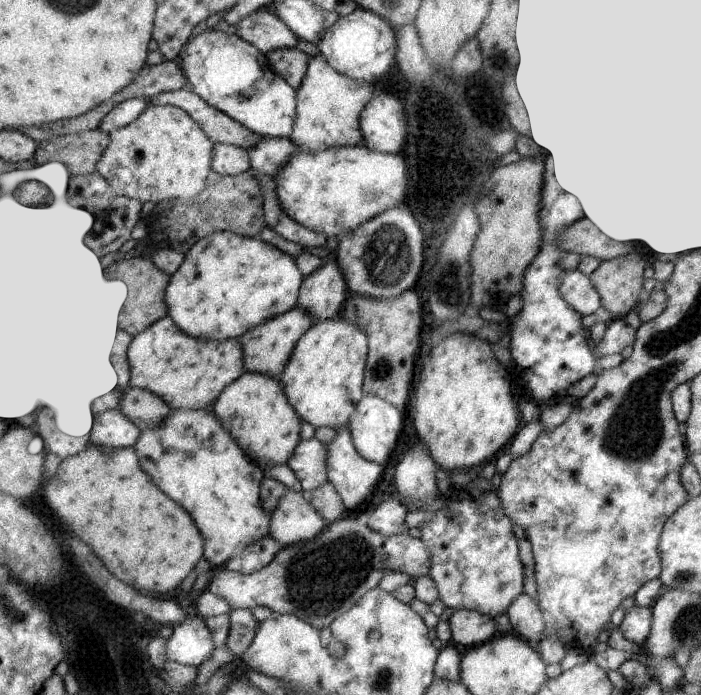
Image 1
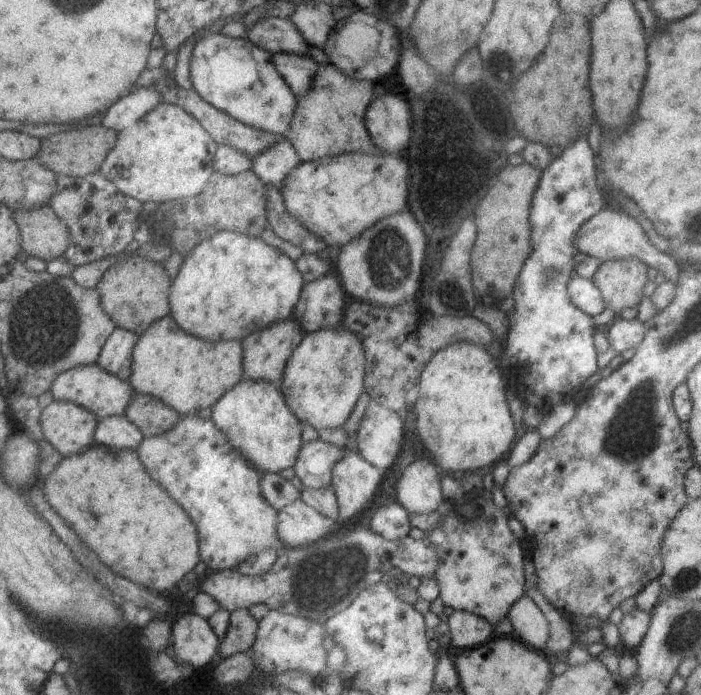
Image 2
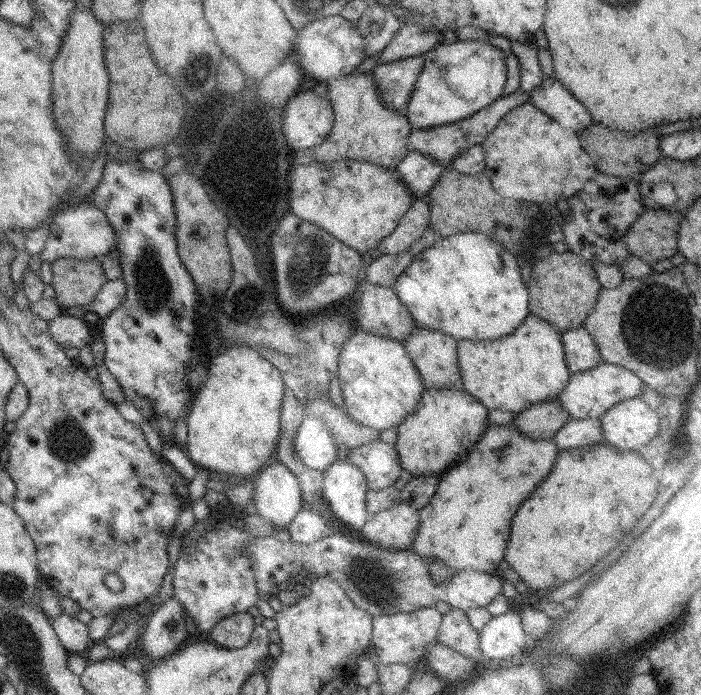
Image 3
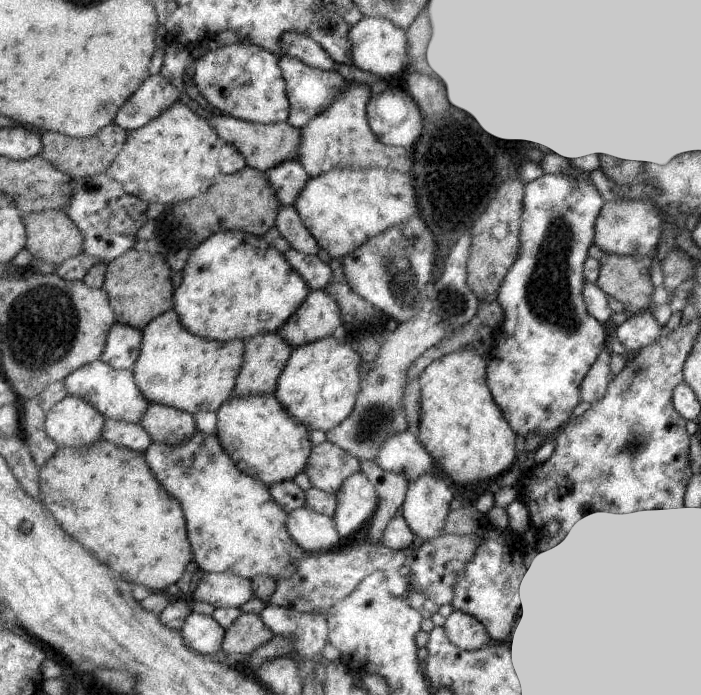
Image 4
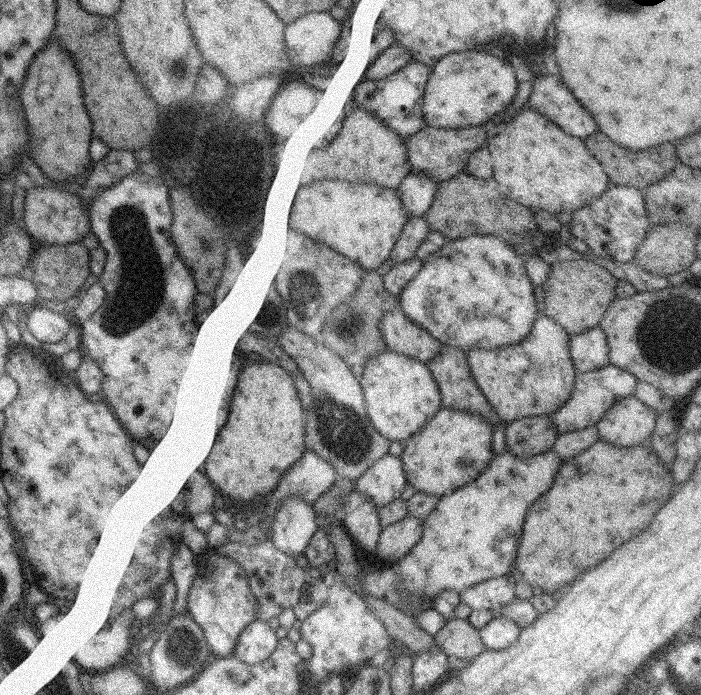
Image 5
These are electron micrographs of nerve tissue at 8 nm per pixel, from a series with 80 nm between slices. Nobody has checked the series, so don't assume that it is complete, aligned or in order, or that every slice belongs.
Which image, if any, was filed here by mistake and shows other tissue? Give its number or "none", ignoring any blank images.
none

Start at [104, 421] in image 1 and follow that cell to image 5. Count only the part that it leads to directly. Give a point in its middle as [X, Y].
[566, 444]

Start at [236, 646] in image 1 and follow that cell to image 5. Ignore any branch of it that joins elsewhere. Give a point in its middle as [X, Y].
[457, 638]

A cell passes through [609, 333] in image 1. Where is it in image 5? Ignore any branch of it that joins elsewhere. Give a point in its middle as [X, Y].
[44, 327]

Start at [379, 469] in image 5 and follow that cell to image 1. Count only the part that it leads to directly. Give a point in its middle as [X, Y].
[309, 462]

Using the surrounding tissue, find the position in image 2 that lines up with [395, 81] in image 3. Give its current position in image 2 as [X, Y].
[305, 81]

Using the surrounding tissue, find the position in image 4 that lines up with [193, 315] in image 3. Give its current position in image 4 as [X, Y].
[507, 315]

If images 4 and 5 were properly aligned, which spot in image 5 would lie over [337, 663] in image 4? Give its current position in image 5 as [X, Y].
[376, 670]

